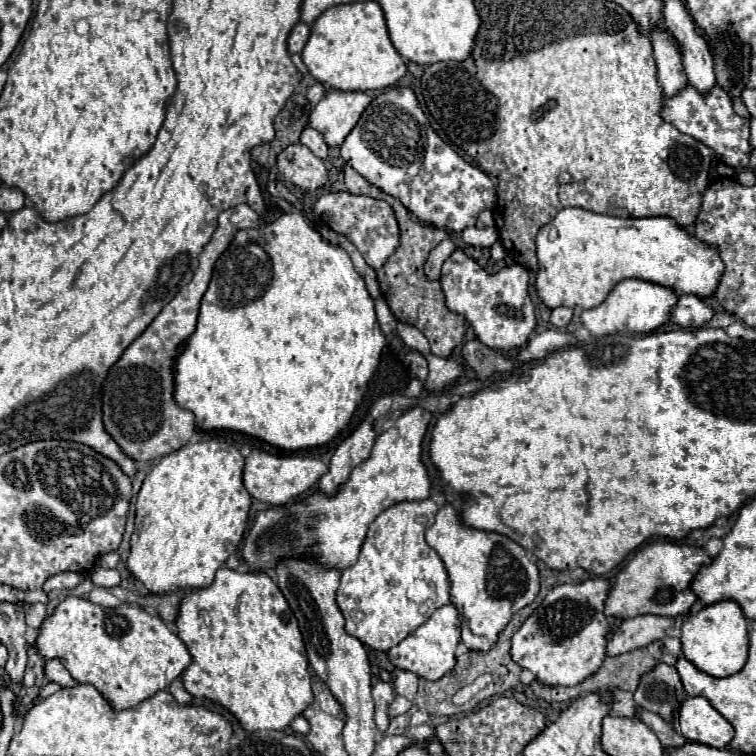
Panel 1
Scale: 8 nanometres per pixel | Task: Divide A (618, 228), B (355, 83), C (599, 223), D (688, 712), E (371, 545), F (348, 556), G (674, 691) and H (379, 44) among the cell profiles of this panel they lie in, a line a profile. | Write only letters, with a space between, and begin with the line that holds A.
A C
B H
D
E
F
G

